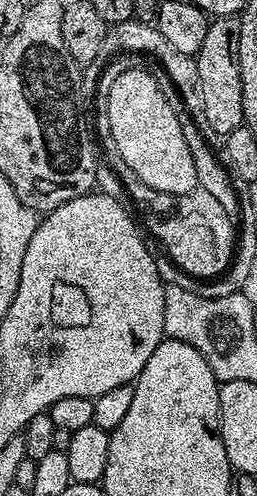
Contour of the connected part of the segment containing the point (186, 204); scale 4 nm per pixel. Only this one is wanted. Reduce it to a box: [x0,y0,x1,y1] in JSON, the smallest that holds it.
[94,75,241,281]

